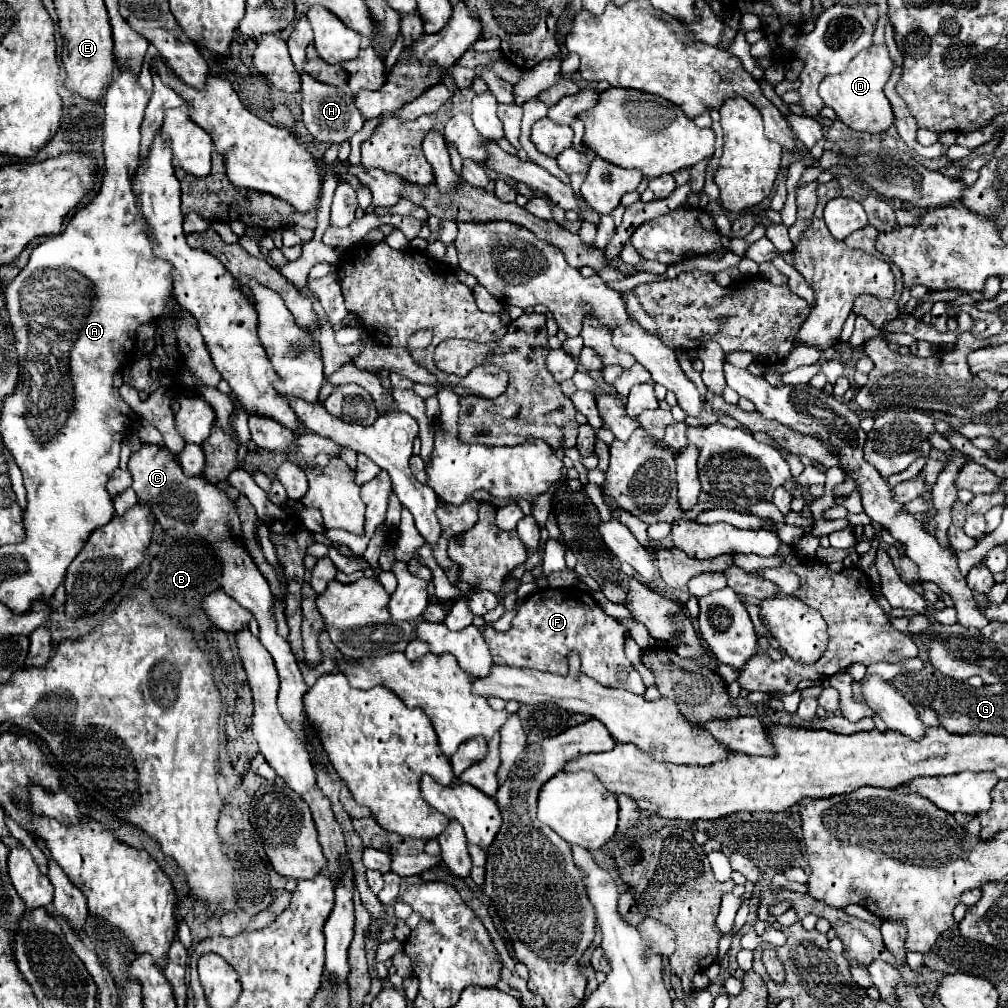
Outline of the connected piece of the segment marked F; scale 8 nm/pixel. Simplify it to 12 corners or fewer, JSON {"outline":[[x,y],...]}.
{"outline":[[536,589],[508,631],[496,665],[580,671],[643,696],[626,625],[580,589]]}

